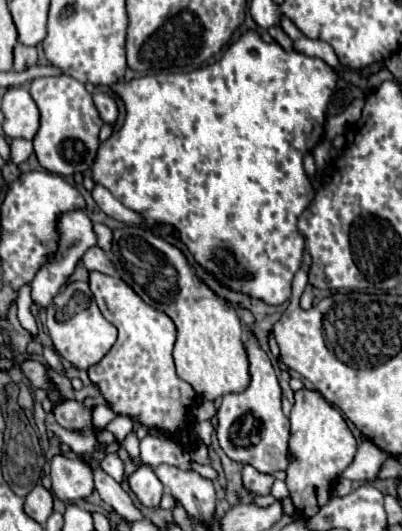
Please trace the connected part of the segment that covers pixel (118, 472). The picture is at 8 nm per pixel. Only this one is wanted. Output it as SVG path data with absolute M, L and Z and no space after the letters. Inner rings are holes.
M106 454L104 460L100 462L100 468L110 474L116 482L122 482L124 478L124 462L118 458L118 454Z

